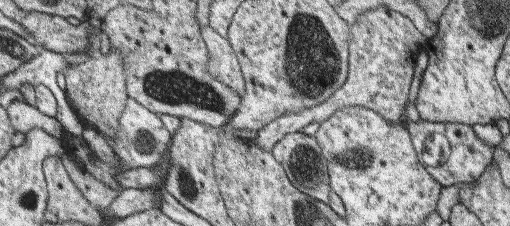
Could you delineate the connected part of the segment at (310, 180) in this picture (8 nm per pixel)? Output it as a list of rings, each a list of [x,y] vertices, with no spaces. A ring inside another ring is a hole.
[[[302,132],[287,134],[271,153],[285,167],[286,174],[298,190],[328,203],[332,186],[328,168],[321,160],[318,141]]]

